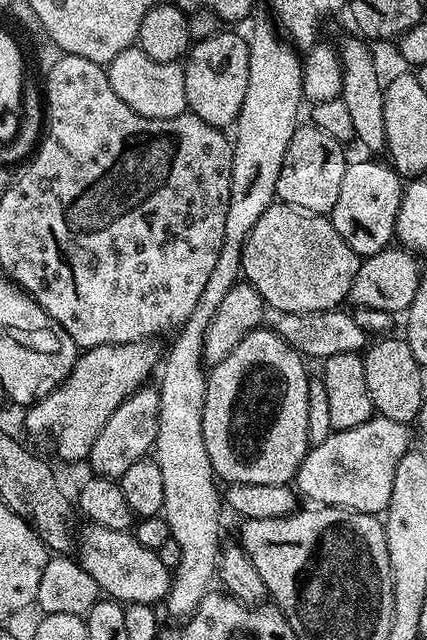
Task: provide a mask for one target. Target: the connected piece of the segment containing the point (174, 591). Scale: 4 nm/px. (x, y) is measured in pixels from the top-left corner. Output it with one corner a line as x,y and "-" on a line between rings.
257,16
254,17
256,20
251,36
246,37
249,86
245,86
245,102
241,102
239,116
233,125
233,170
229,210
225,214
225,238
205,290
201,292
189,318
178,329
169,354
167,356
166,353
162,361
161,382
157,384
158,430
153,456
164,479
165,502
161,515
169,526
171,538
181,551
181,561
173,570
165,607
170,616
179,622
190,617
210,591
209,584
214,581
218,569
221,547
221,492
217,490
218,483
209,462
201,425
207,389
207,372
203,362
205,331
225,295
240,279
243,247
249,238
249,230
257,226
257,218
265,214
267,207
276,203
277,174
281,174
285,150
289,150
289,142
300,123
299,107
305,104
300,53
284,39
280,29
270,19
267,21
265,17

